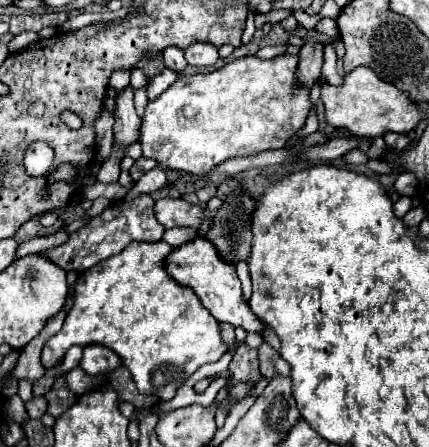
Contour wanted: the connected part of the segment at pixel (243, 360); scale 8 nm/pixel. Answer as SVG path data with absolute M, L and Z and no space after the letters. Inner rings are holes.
M220 324L220 334L224 344L228 346L230 352L234 352L234 358L228 366L230 378L226 384L226 398L218 404L212 404L212 410L232 410L236 400L232 398L232 388L236 384L246 384L248 386L248 396L252 396L256 384L260 380L264 380L262 372L260 372L260 362L258 362L258 350L250 348L246 342L244 344L236 344L236 336L234 336L234 326L232 324Z

